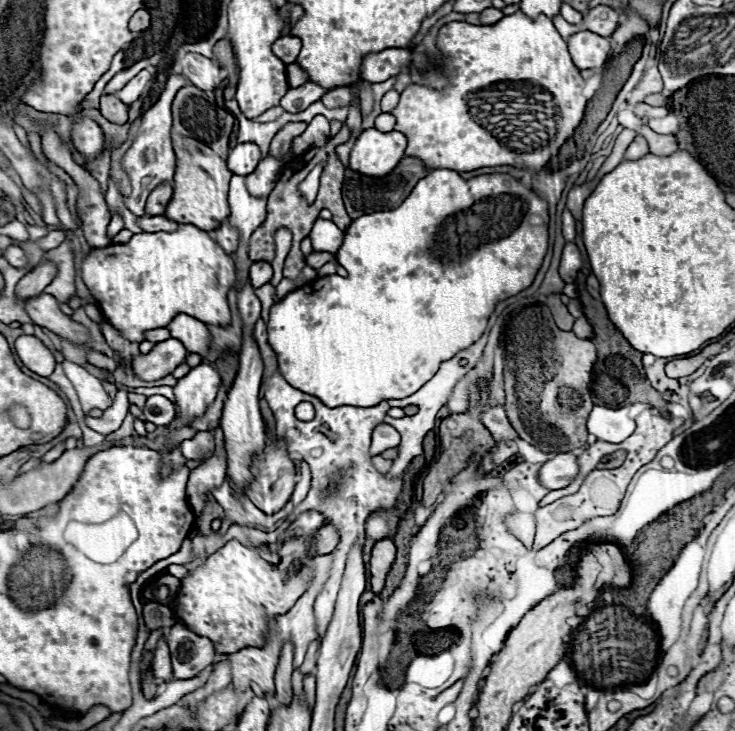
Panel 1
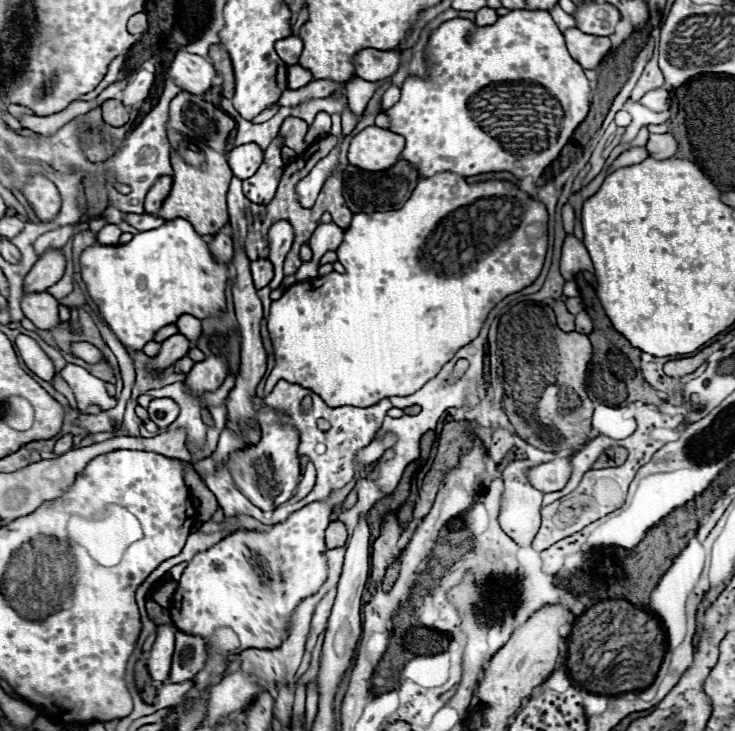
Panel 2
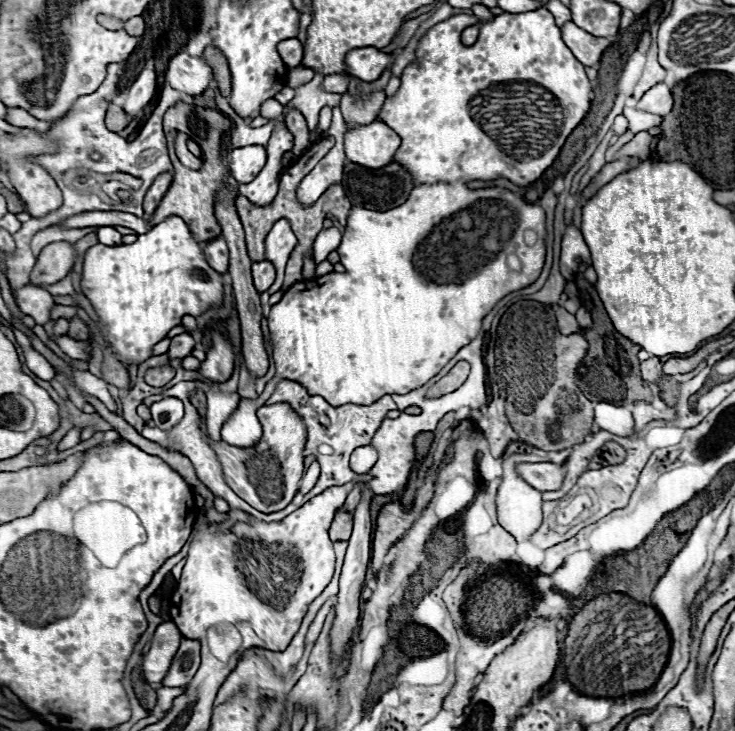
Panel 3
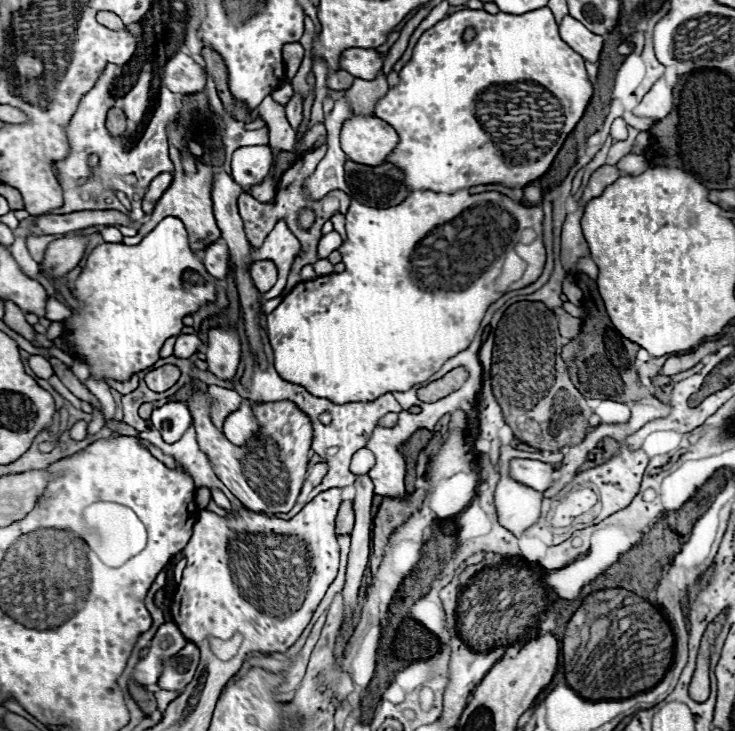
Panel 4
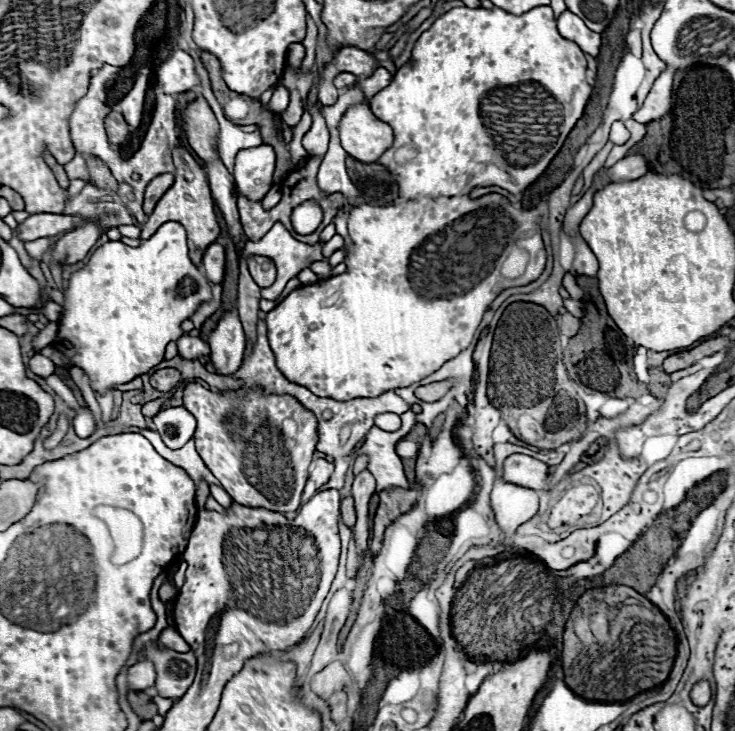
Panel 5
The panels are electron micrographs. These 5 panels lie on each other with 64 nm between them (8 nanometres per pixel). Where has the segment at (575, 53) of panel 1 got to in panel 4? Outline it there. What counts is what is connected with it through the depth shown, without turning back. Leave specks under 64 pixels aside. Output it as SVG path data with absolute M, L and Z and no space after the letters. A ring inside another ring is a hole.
M570 14L564 16L560 22L560 36L566 44L576 48L576 52L580 52L580 56L584 56L584 60L598 62L604 38L598 34L592 34L588 28L584 28L584 24L580 24Z

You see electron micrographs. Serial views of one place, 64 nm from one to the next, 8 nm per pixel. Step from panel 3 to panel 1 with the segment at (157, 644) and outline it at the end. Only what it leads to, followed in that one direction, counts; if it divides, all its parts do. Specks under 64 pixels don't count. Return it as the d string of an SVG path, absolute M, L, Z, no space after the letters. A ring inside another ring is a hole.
M166 634L158 640L158 646L154 650L152 672L154 672L156 678L162 678L162 680L170 680L172 678L172 666L170 666L170 652L168 652Z

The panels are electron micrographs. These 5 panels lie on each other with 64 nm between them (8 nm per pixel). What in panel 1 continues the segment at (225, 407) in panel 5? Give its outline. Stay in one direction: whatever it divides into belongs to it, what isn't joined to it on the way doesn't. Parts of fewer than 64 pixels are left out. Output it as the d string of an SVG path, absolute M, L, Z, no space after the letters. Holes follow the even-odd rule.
M266 428L266 444L264 450L252 458L252 480L246 486L246 496L264 512L264 514L274 514L280 508L284 508L284 504L290 500L294 486L296 486L296 466L292 462L292 458L288 456L288 448L286 442L278 440L274 436L274 432L270 432Z

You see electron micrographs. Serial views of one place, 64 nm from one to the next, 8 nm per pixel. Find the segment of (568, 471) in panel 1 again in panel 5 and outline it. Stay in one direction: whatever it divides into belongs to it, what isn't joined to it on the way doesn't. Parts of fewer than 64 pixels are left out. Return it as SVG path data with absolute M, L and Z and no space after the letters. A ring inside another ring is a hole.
M510 454L502 466L502 480L508 484L544 490L548 466L526 454Z

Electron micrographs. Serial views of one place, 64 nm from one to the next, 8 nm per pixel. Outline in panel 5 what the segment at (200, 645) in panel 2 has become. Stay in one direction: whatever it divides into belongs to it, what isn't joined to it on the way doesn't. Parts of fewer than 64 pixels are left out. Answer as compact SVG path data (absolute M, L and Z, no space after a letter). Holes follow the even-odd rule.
M156 642L146 644L144 658L154 664L158 696L180 698L190 688L196 672L194 652L174 652L170 648L158 648Z

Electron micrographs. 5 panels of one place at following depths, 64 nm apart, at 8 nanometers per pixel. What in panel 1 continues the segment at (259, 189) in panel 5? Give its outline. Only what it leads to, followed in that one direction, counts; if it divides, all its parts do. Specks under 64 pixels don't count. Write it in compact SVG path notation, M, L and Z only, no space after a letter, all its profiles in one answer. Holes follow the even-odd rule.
M244 142L244 144L238 144L236 148L230 150L228 168L238 176L248 176L254 172L260 158L262 158L260 148L252 142Z

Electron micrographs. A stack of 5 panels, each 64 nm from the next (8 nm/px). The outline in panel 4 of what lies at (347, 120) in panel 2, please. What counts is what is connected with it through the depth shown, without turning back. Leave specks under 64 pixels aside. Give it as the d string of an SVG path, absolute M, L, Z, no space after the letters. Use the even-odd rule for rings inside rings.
M380 72L374 80L356 78L352 88L346 92L346 96L348 96L350 104L352 104L352 112L370 116L376 100L380 96L384 96L384 92L388 92L388 82L386 82L384 72Z

